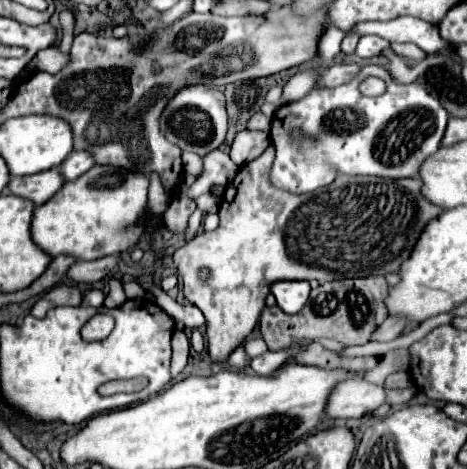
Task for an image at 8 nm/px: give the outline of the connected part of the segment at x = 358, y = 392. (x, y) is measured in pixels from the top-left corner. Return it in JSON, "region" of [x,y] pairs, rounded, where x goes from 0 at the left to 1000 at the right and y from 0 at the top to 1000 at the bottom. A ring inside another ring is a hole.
{"region":[[[745,806],[715,823],[707,857],[698,861],[698,891],[771,891],[822,861],[822,832],[805,819]]]}

